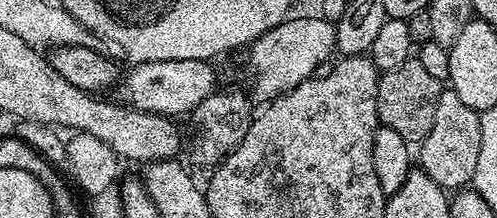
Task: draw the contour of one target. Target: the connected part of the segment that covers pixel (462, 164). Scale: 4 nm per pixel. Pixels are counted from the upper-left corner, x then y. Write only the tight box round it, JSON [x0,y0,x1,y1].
[416,89,480,193]

